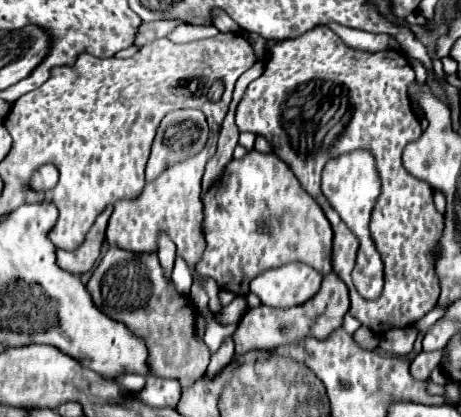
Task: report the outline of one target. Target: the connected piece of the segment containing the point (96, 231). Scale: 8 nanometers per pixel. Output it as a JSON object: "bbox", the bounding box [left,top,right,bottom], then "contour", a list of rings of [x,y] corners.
{"bbox":[56,206,112,274],"contour":[[[108,206],[94,222],[94,226],[90,228],[90,232],[86,234],[84,244],[78,250],[66,252],[66,250],[56,250],[56,258],[58,258],[58,266],[62,266],[62,270],[70,270],[72,274],[86,274],[94,268],[98,256],[100,256],[100,248],[104,242],[104,232],[108,226],[108,218],[112,214],[112,206]]]}

